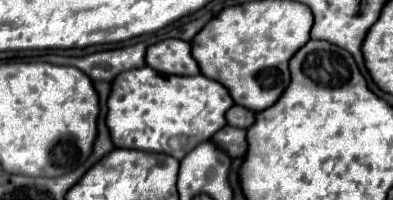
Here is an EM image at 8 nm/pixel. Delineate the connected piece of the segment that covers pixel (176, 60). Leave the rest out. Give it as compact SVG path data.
M177 38L161 40L149 46L145 62L147 66L151 66L161 74L179 74L179 76L199 74L199 66L191 56L191 44Z

